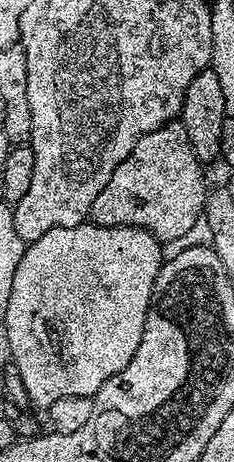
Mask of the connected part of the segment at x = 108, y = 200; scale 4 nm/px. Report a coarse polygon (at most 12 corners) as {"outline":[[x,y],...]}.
{"outline":[[186,126],[134,142],[91,223],[161,242],[203,217],[210,191]]}

